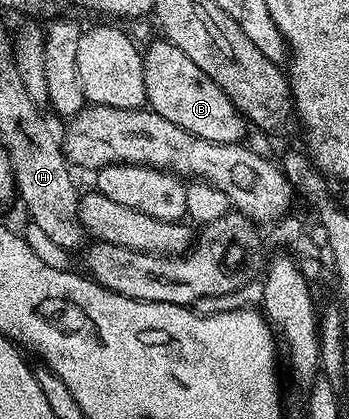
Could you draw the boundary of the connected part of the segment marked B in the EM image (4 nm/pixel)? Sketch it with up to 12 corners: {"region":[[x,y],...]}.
{"region":[[176,44],[142,56],[146,106],[216,144],[248,123]]}

